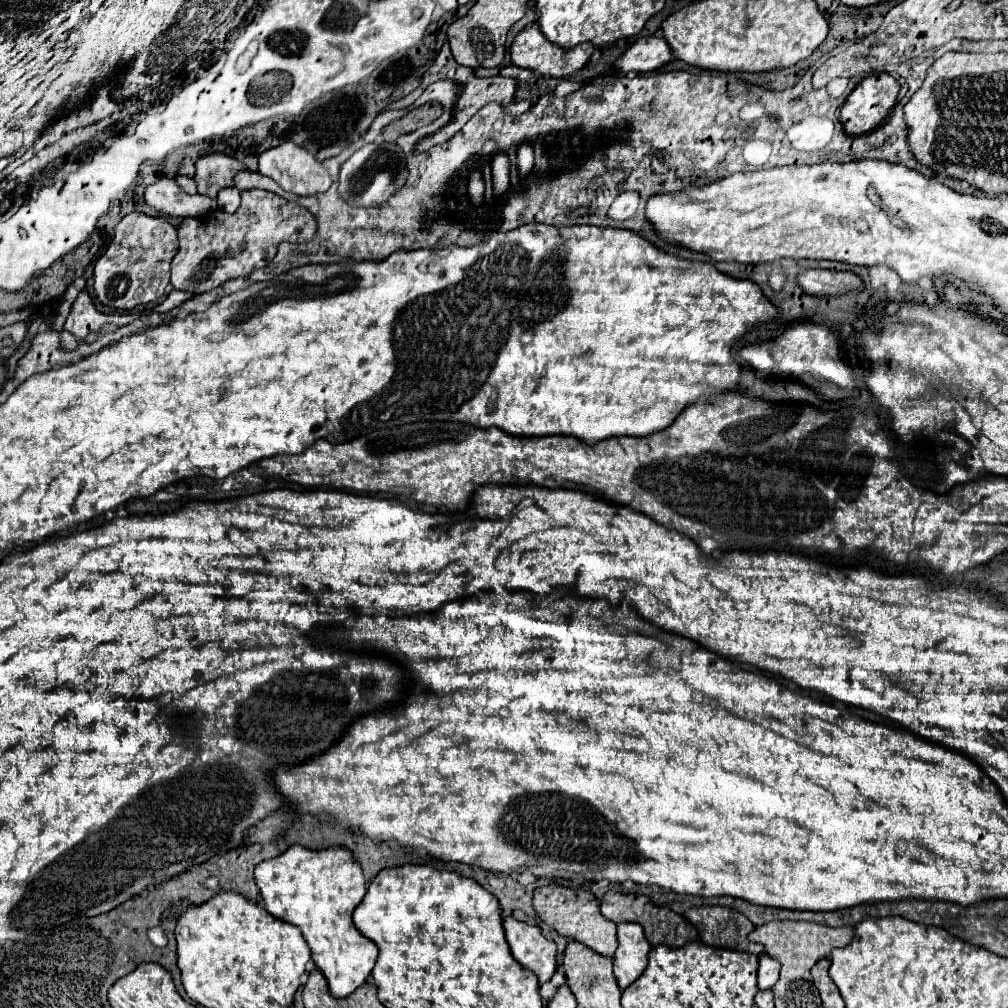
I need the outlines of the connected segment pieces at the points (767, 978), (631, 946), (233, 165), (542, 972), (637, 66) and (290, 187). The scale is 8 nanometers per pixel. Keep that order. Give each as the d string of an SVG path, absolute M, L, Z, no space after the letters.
M760 955L758 963L758 987L760 989L772 989L780 975L780 963L768 955Z
M636 923L618 925L618 949L614 953L614 975L620 989L632 985L648 965L650 943L644 937L644 929Z
M212 153L204 155L196 161L196 175L194 181L198 183L198 193L216 197L216 193L224 187L234 185L234 175L236 171L244 169L246 165L240 163L234 157L222 155L222 153Z
M512 915L504 919L504 929L514 959L536 973L540 983L550 981L556 971L556 943L546 939L538 925L518 921Z
M640 37L628 47L628 51L614 63L618 71L654 71L672 59L672 49L664 37Z
M284 141L260 155L260 173L274 179L284 191L318 195L332 183L328 171L304 147Z

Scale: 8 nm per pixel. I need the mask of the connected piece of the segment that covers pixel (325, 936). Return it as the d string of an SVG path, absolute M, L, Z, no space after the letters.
M292 845L286 853L256 865L256 885L266 903L266 911L302 931L312 951L312 961L322 969L334 997L348 997L364 985L378 959L378 947L352 921L352 911L366 893L366 881L360 865L346 847L312 851L302 845Z

